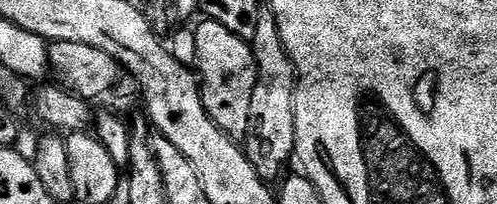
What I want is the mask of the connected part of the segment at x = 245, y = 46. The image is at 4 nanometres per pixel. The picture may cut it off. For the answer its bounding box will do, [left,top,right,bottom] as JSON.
[195,18,257,140]

